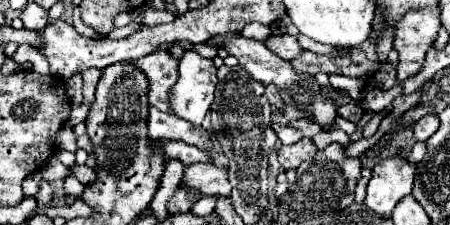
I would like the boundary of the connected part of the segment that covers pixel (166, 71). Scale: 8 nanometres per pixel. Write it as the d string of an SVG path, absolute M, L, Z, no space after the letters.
M152 52L132 62L148 78L148 102L162 112L168 112L168 92L176 82L178 62L168 52Z

